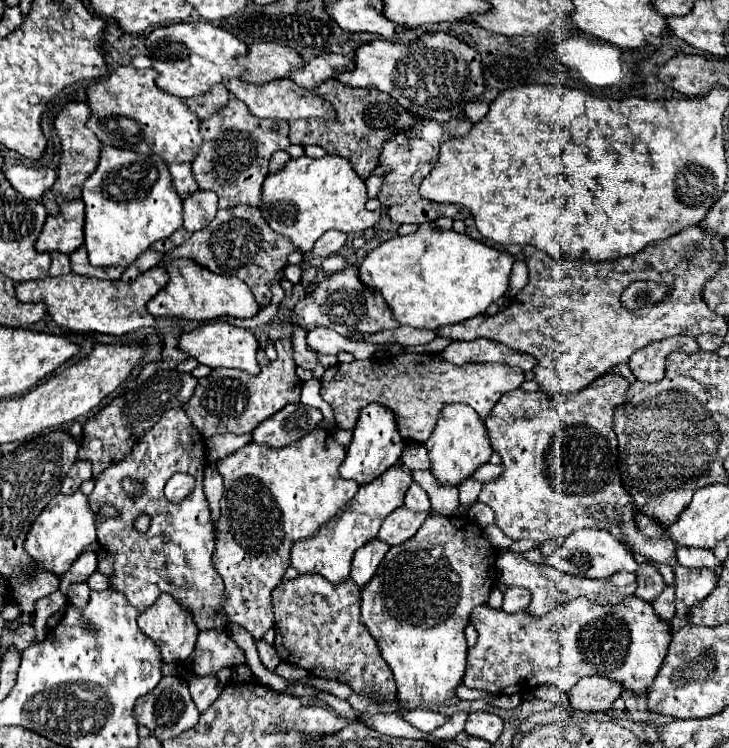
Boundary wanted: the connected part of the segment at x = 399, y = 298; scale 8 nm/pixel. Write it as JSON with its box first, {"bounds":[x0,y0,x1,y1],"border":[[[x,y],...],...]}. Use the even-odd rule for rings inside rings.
{"bounds":[360,222,514,330],"border":[[[424,222],[418,226],[414,234],[402,238],[396,236],[374,248],[360,266],[360,278],[366,286],[382,292],[388,306],[392,308],[394,318],[398,318],[400,324],[436,330],[438,326],[456,324],[474,318],[478,314],[484,314],[492,302],[496,302],[506,294],[512,264],[514,264],[514,256],[508,252],[496,250],[466,234],[456,233],[453,229],[441,230],[434,222]]]}

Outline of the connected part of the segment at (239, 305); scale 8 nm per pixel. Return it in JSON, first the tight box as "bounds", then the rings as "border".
{"bounds":[146,258,258,322],"border":[[[178,258],[168,264],[160,262],[160,266],[168,272],[170,280],[162,288],[162,292],[158,292],[158,296],[154,296],[154,300],[150,300],[150,304],[146,304],[150,314],[154,314],[156,318],[158,316],[178,316],[178,318],[188,318],[188,320],[200,322],[200,320],[214,320],[218,316],[250,318],[250,316],[258,314],[258,302],[254,300],[250,288],[246,284],[242,284],[238,278],[214,274],[206,268],[200,268],[200,264],[196,264],[190,258]]]}

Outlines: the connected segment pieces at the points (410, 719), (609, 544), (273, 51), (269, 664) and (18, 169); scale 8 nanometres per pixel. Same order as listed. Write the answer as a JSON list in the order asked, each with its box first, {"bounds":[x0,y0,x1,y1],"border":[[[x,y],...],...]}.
[{"bounds":[398,708,446,732],"border":[[[416,708],[416,710],[406,710],[406,712],[398,712],[408,724],[412,724],[414,728],[418,728],[418,730],[422,730],[422,732],[432,732],[432,730],[436,730],[438,726],[442,726],[444,724],[444,720],[446,720],[446,716],[442,716],[442,714],[438,714],[438,712],[432,712],[432,710],[420,710],[420,708]]]},{"bounds":[546,528,638,578],"border":[[[584,528],[572,532],[564,544],[546,560],[548,566],[570,574],[570,576],[582,576],[582,578],[610,578],[616,572],[636,572],[638,562],[628,552],[628,548],[610,532],[598,530],[598,528]]]},{"bounds":[238,42,304,84],"border":[[[276,42],[252,44],[248,54],[240,56],[238,62],[244,66],[240,80],[250,84],[264,84],[276,78],[288,78],[294,68],[300,68],[304,64],[293,48]]]},{"bounds":[256,640,280,672],"border":[[[258,640],[258,642],[256,642],[256,648],[258,648],[258,654],[260,654],[262,664],[264,664],[270,672],[274,672],[276,666],[280,664],[280,658],[278,658],[276,650],[274,650],[272,646],[268,646],[264,640]]]},{"bounds":[4,166,56,200],"border":[[[8,166],[4,168],[6,180],[26,198],[40,200],[42,194],[54,184],[56,172],[50,168],[28,168],[28,166]]]}]

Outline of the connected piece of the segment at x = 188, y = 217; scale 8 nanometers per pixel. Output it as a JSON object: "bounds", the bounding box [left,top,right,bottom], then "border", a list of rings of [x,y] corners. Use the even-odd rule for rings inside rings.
{"bounds":[184,190,218,232],"border":[[[196,190],[184,200],[184,228],[198,232],[208,226],[218,210],[218,196],[208,190]]]}

